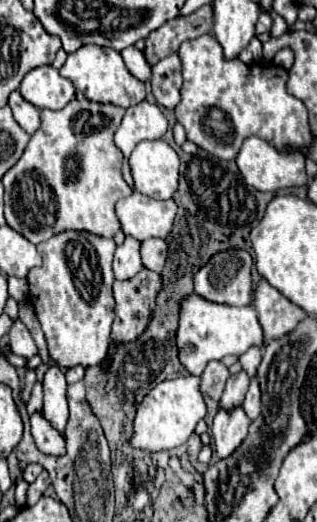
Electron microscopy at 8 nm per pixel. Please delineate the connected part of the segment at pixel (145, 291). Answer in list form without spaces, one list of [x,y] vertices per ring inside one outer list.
[[[142,269],[130,281],[114,281],[116,319],[112,325],[114,343],[134,341],[148,325],[154,299],[162,287],[158,273]]]

